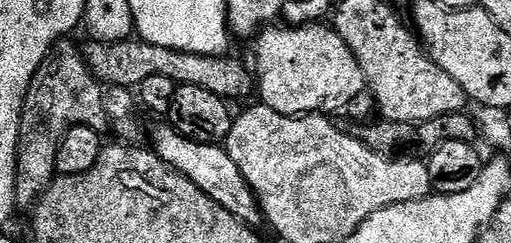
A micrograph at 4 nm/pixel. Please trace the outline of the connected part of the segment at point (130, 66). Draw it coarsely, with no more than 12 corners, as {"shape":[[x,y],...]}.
{"shape":[[142,40],[88,41],[87,71],[136,89],[150,76],[221,99],[247,98],[253,78],[232,56]]}

